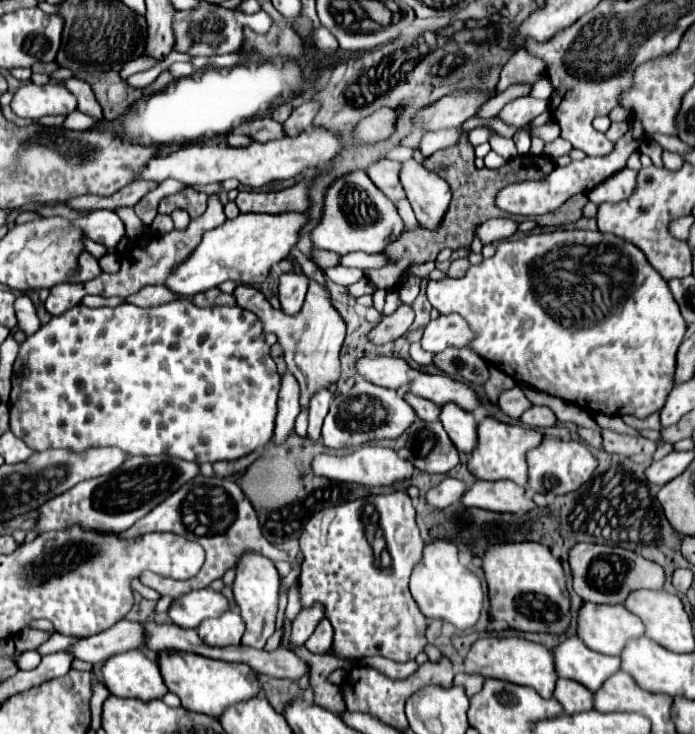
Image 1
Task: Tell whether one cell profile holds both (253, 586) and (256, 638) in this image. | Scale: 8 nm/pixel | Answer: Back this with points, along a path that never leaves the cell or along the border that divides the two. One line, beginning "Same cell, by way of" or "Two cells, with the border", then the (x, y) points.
Same cell, by way of (266, 604), (258, 623)

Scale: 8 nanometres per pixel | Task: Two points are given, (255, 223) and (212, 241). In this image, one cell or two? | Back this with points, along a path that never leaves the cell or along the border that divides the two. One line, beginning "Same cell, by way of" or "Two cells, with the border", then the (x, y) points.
Same cell, by way of (237, 239)

